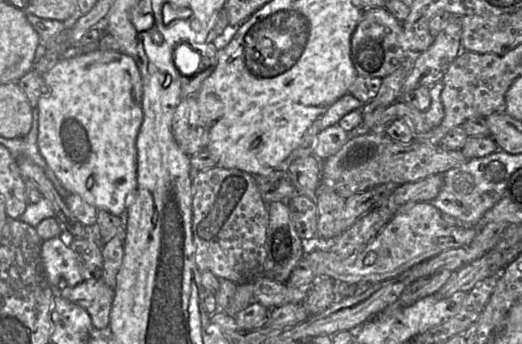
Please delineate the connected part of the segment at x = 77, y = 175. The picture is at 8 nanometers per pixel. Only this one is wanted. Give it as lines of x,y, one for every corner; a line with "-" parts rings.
113,50
64,56
42,75
45,93
38,101
38,147
67,193
79,195
98,210
125,216
137,187
136,138
142,120
142,79
135,60

